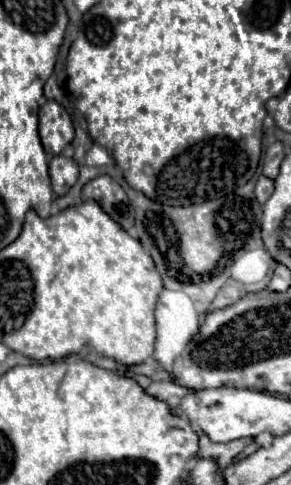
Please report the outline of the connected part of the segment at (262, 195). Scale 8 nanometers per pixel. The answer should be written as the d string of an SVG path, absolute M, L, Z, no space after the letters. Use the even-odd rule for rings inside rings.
M262 175L262 177L258 179L258 183L256 183L256 199L258 199L260 203L266 203L268 197L272 195L272 189L274 189L274 181Z

